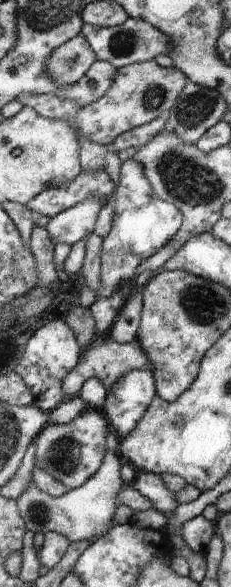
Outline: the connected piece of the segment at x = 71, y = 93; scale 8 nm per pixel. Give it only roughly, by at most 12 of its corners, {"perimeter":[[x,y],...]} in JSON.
{"perimeter":[[96,61],[61,99],[87,107],[100,100],[114,82],[117,68]]}

